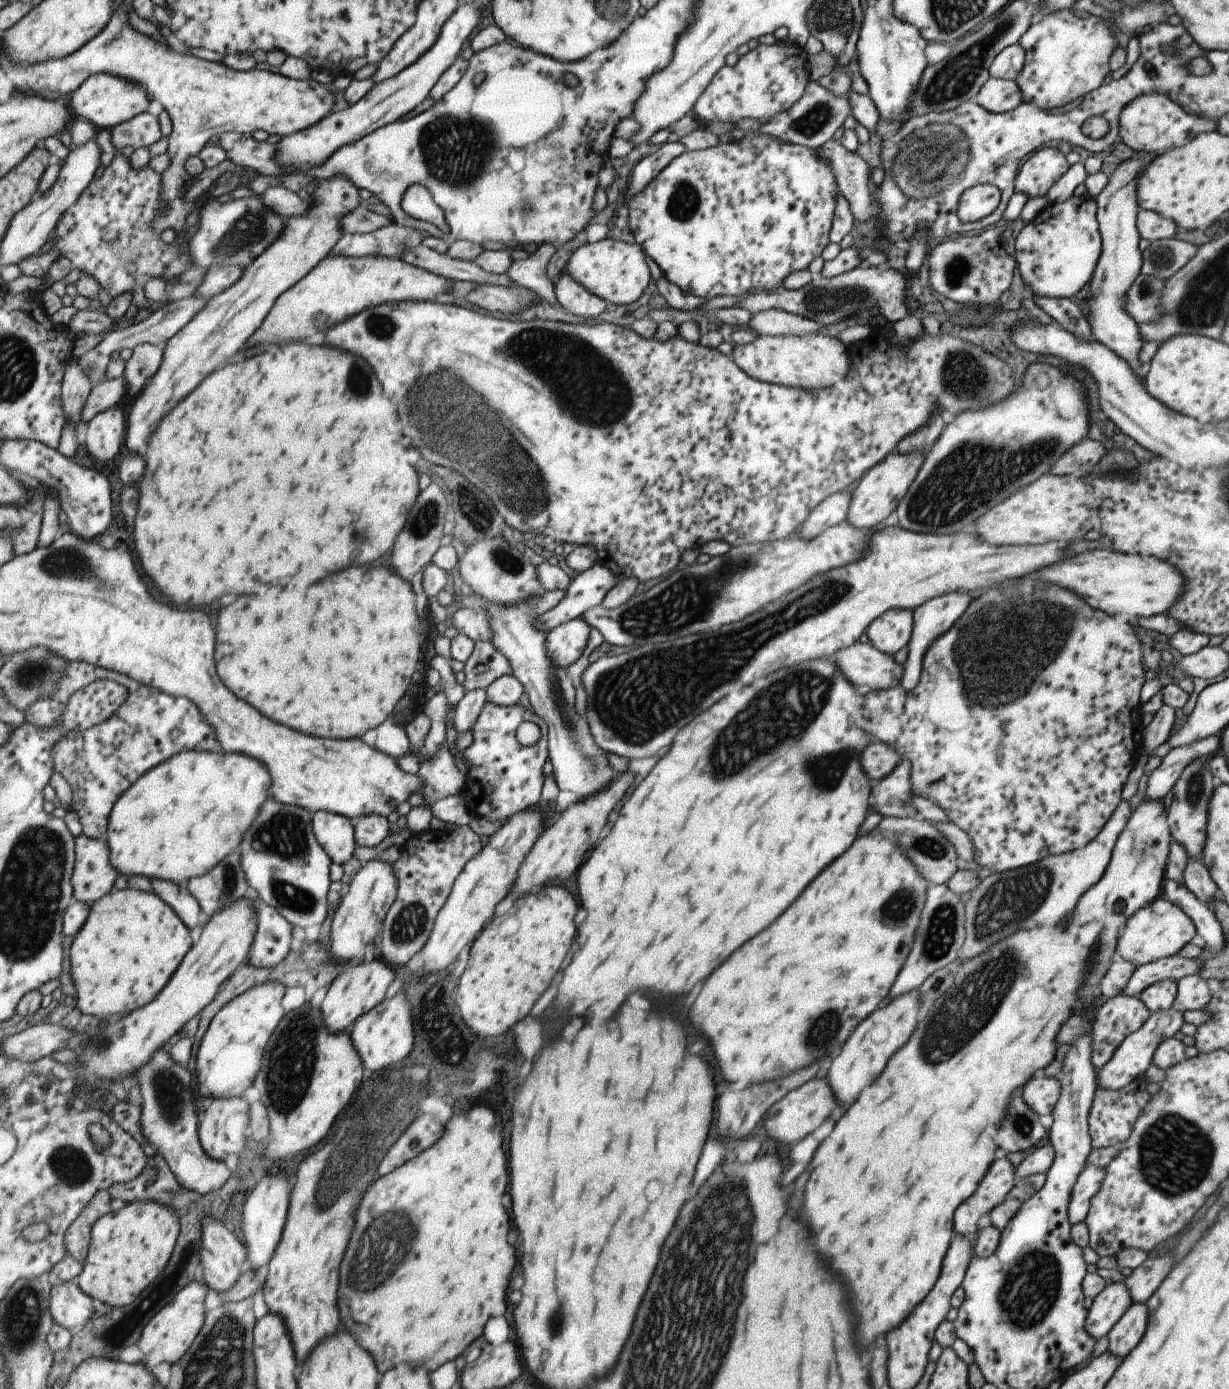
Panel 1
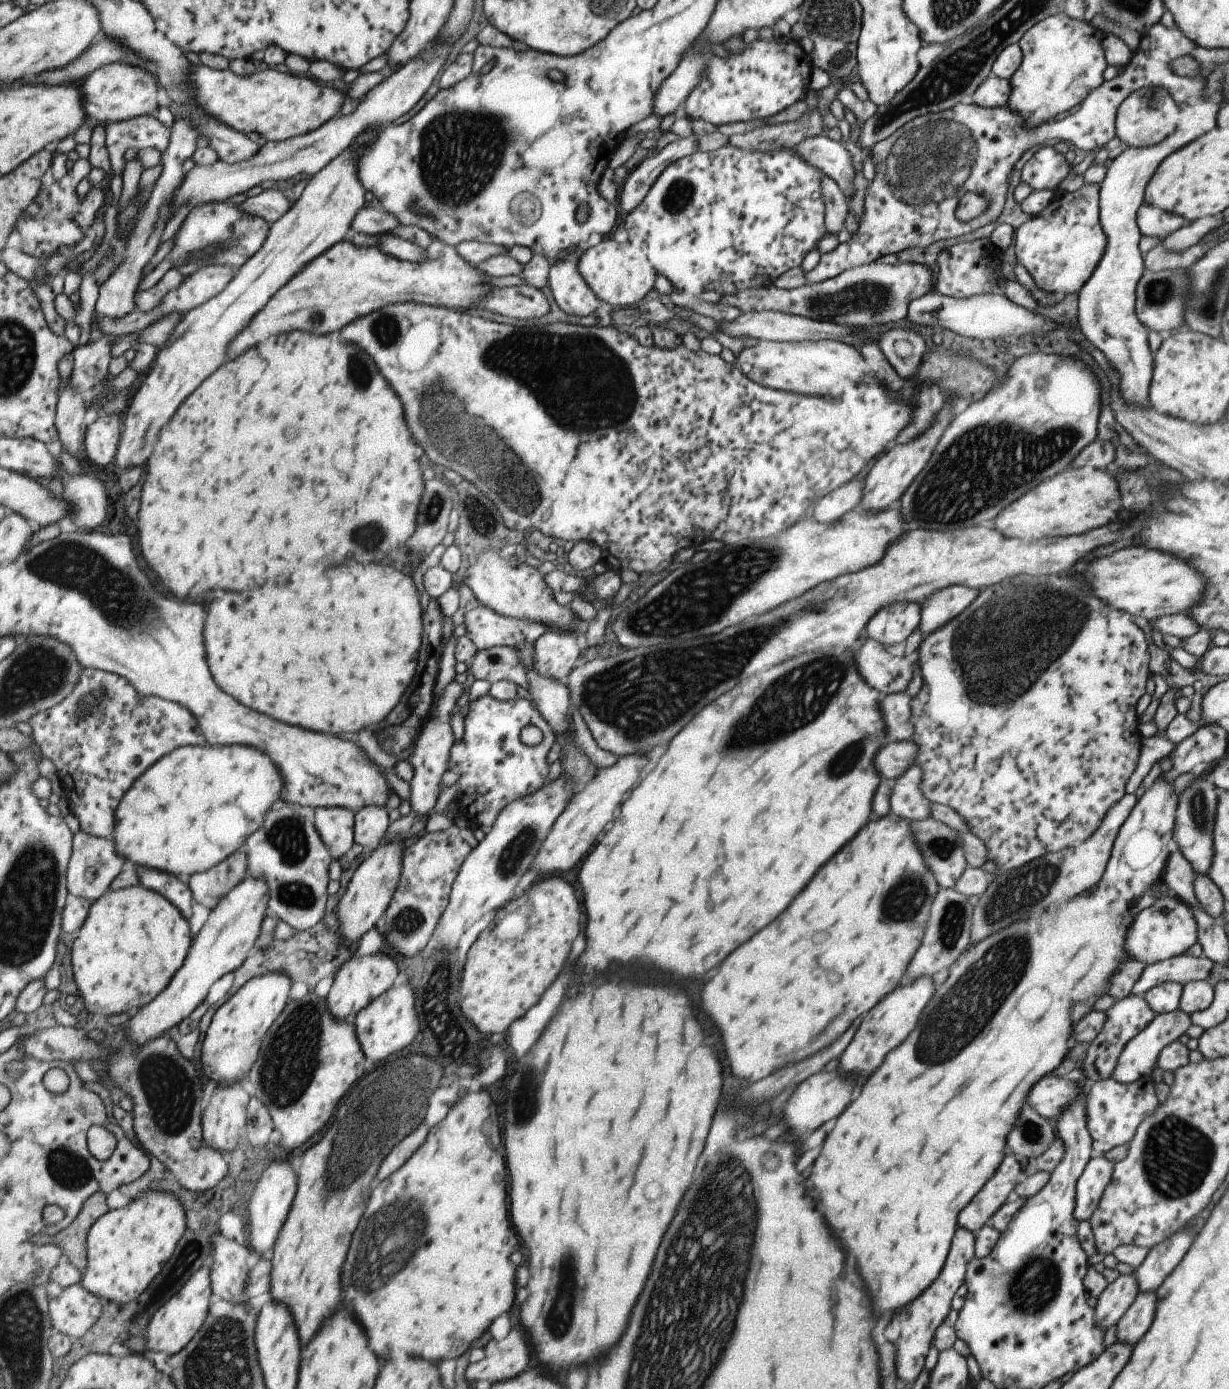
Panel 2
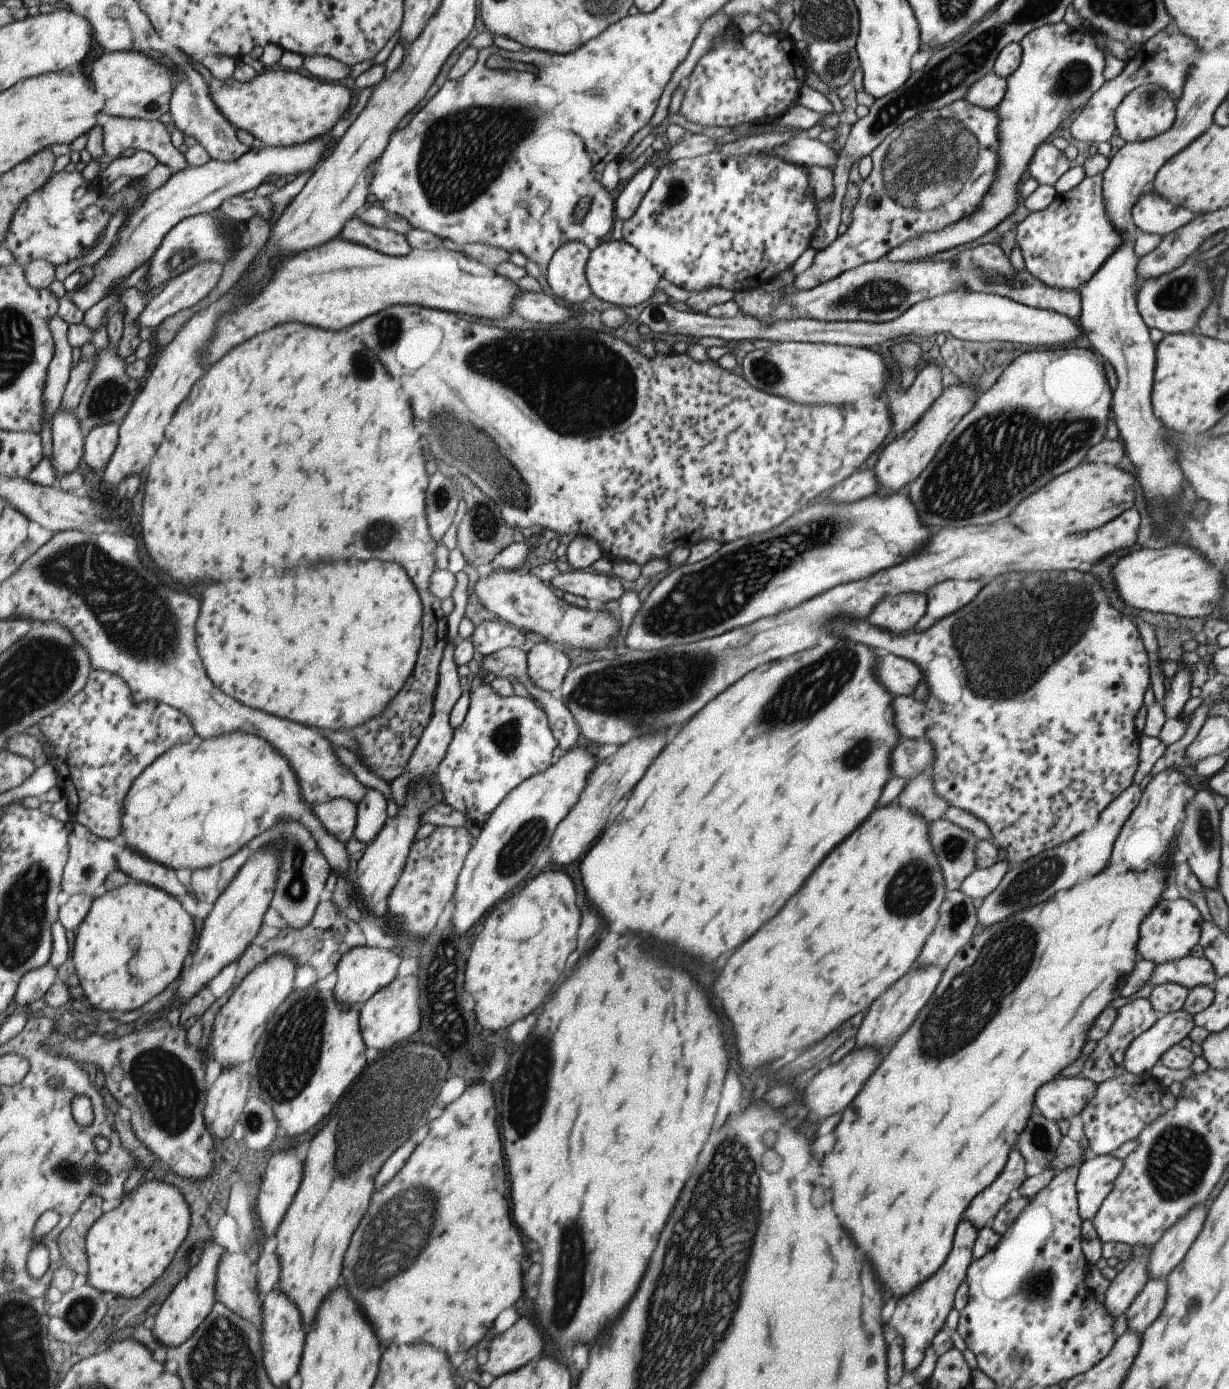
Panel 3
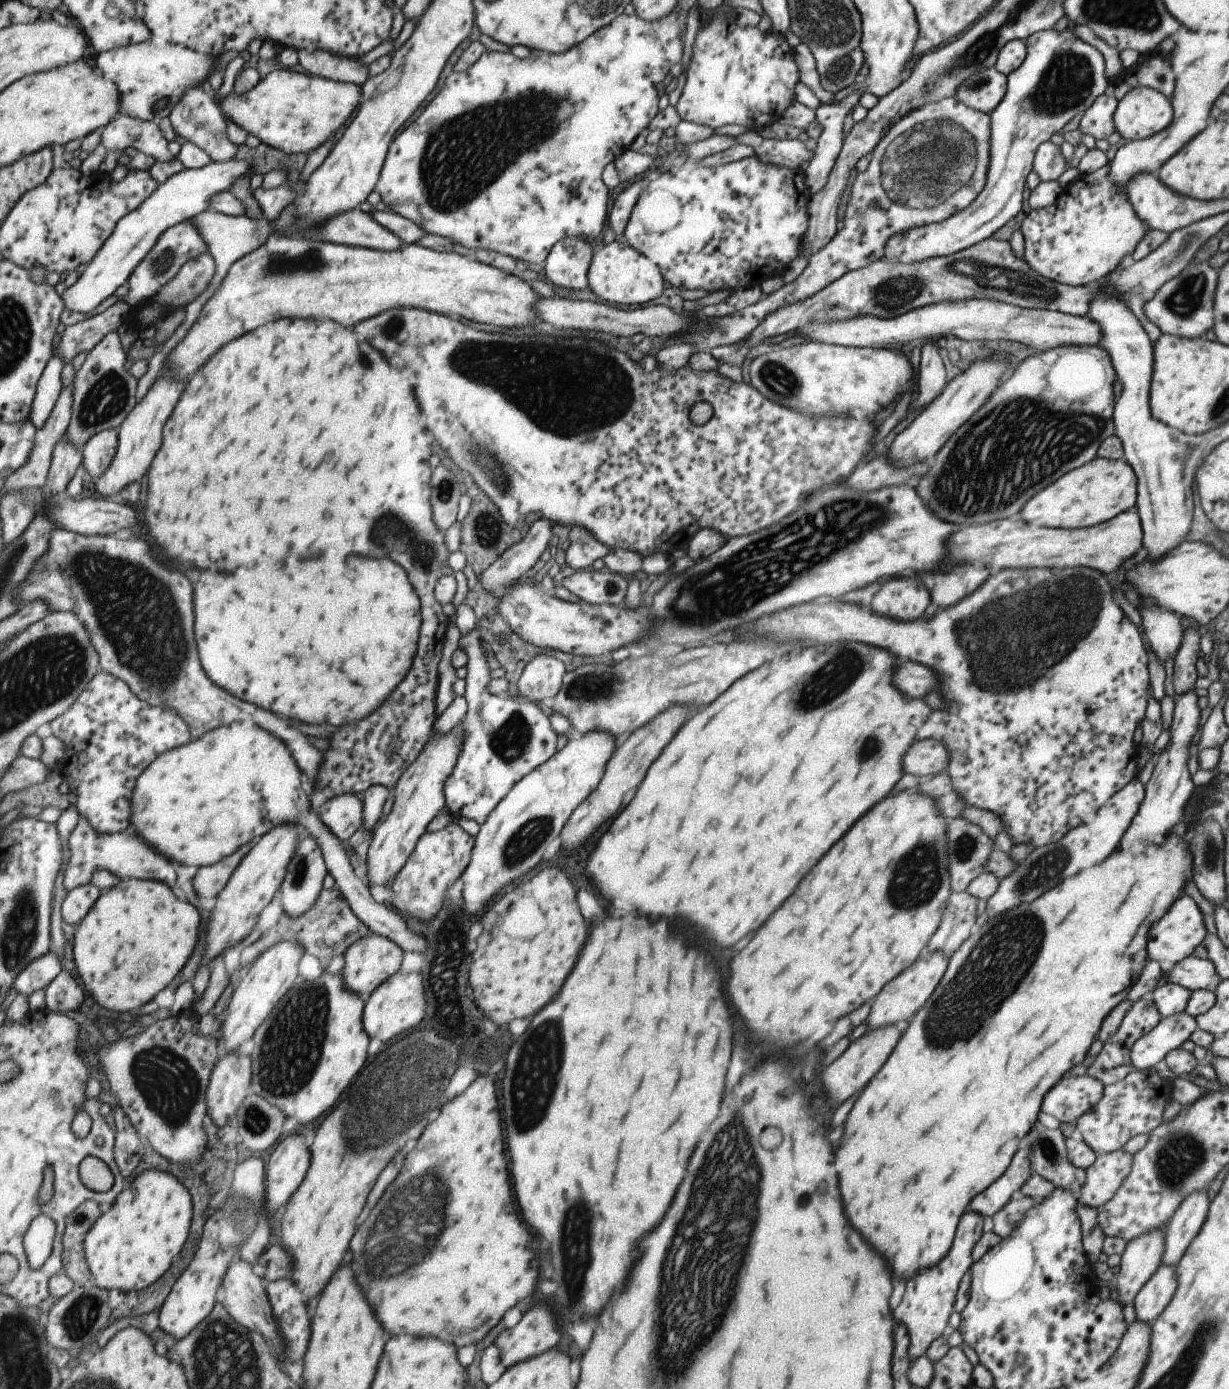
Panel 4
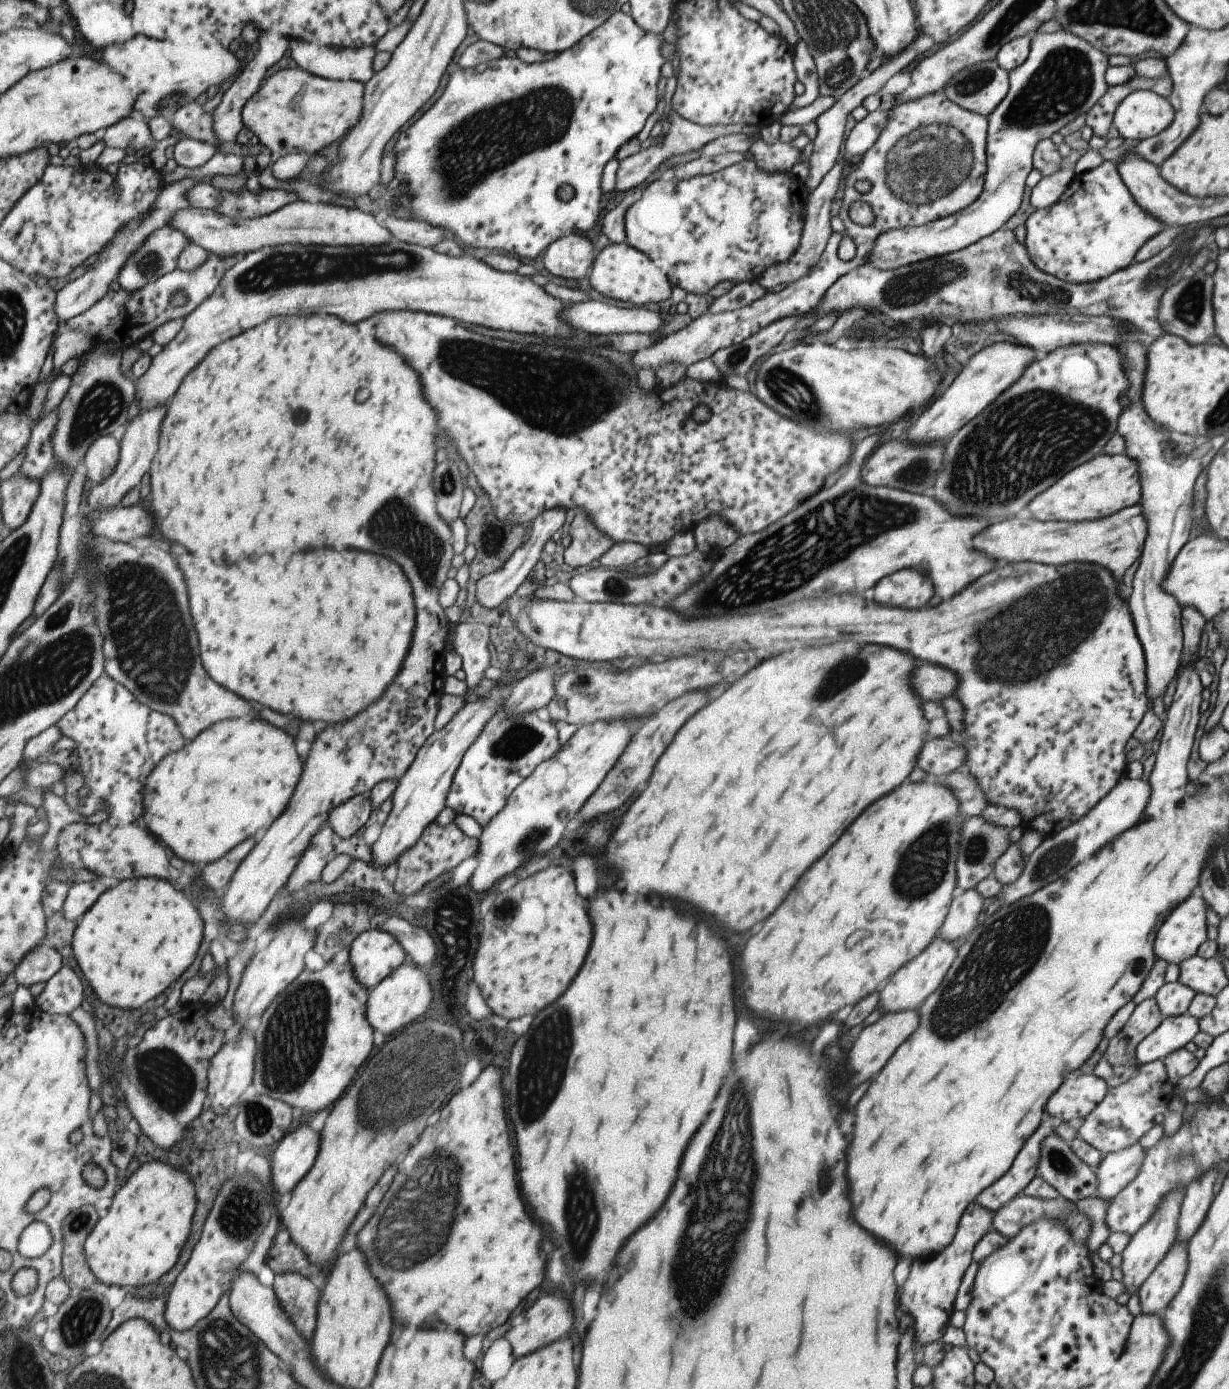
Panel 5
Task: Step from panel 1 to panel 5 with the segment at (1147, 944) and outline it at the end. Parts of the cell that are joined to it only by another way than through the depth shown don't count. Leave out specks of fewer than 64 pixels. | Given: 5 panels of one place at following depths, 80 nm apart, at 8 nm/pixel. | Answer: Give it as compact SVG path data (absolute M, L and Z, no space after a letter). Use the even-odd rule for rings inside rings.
M1200 893L1191 894L1177 908L1173 908L1167 922L1163 922L1163 926L1159 928L1159 932L1155 936L1152 949L1156 958L1179 965L1182 960L1195 955L1199 945L1207 940L1207 910L1208 904L1200 896Z

